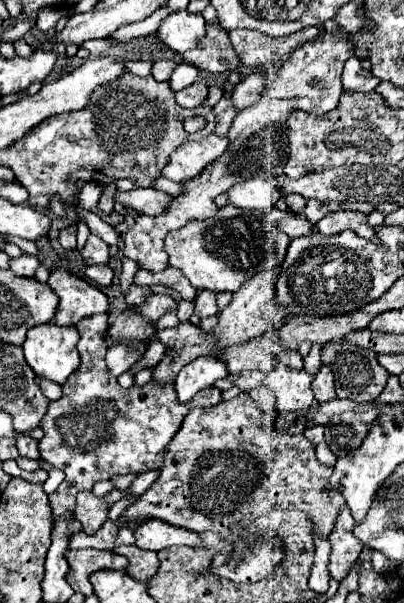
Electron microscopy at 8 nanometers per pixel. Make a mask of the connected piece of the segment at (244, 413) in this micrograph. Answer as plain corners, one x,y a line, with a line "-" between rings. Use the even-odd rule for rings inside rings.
239,393
235,399
221,401
215,407
191,409
167,447
157,481
125,509
123,517
131,523
159,519
189,531
215,531
223,535
227,541
233,541
237,557
217,553
211,573
237,583
255,583
269,577
279,569
285,549
275,531
263,531
257,539
243,539
231,525
255,529
255,521
269,509
301,509
313,521
313,537
327,537
345,505
343,497
331,489
329,477
333,469
317,461
315,443
305,435
267,431
259,425
259,417
261,411
247,393
-
267,543
273,545
271,551
265,549

